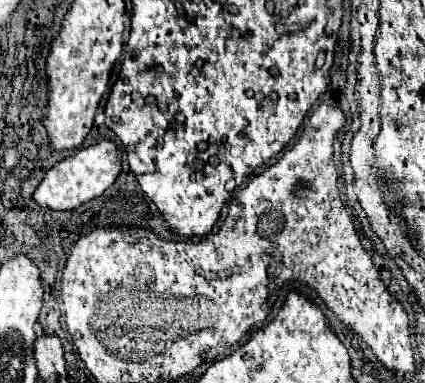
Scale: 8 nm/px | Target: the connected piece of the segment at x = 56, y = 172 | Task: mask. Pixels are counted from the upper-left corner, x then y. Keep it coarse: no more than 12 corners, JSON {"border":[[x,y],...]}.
{"border":[[114,141],[82,147],[48,169],[40,207],[74,209],[122,171]]}

